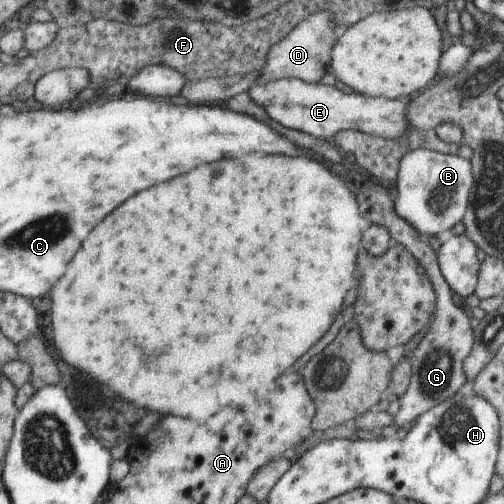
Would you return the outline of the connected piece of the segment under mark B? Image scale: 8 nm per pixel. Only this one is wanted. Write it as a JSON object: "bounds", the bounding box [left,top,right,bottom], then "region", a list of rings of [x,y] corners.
{"bounds":[393,146,474,238],"region":[[[419,146],[418,149],[406,152],[399,162],[396,180],[396,199],[393,207],[396,214],[411,224],[425,237],[436,236],[444,238],[450,235],[450,229],[462,221],[468,208],[474,177],[471,171],[471,162],[458,155],[447,155],[438,151]]]}

